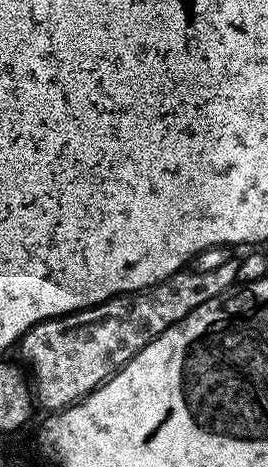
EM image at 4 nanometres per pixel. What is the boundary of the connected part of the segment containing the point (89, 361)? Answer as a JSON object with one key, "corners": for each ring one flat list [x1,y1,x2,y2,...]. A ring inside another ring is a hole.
{"corners":[[231,257,228,261,224,261,224,265,219,265,208,273,183,269,177,271,175,275,169,275,163,283,147,287,145,291,117,295,115,299,98,303,83,311,74,311,70,315,61,315,55,319,45,319,43,323,28,329,28,333,17,344,16,352,18,351,19,357,23,359,21,362,32,380,32,391,36,396,37,406,47,407,45,410,53,413,78,403,85,395,89,395,99,385,111,379,124,364,132,361,132,357,136,357,136,353,140,353,144,345,160,337,164,329,176,325,176,321,188,317,192,309,204,305,204,301,212,301,212,297,220,297,220,293,229,291,237,283,238,259]]}

